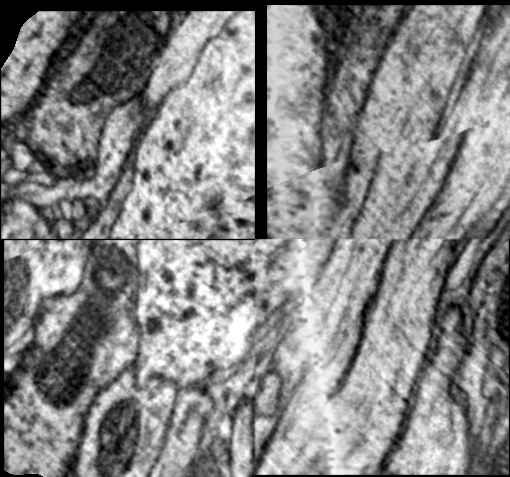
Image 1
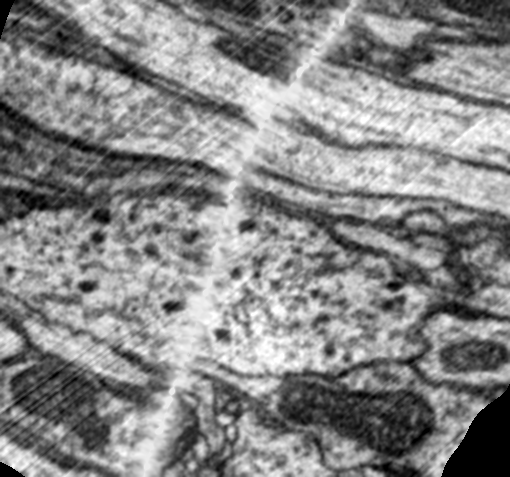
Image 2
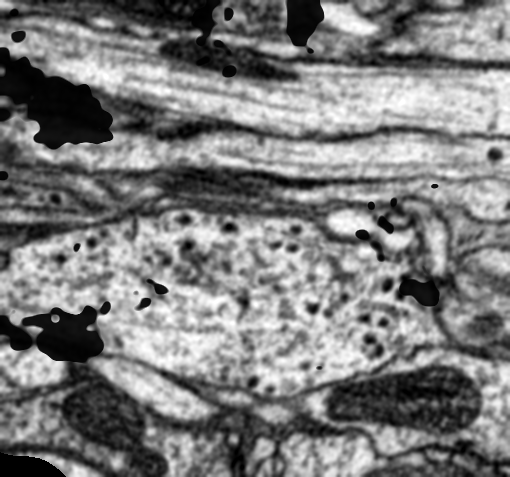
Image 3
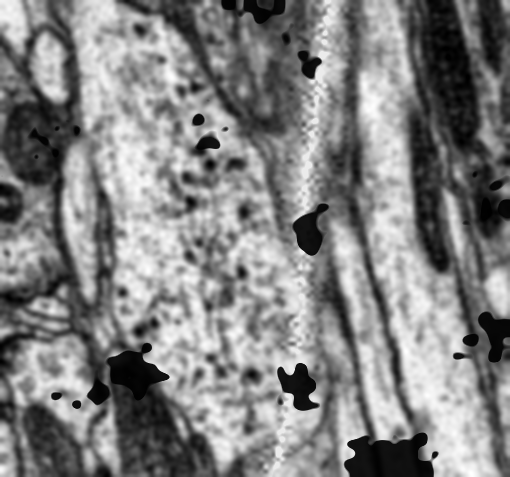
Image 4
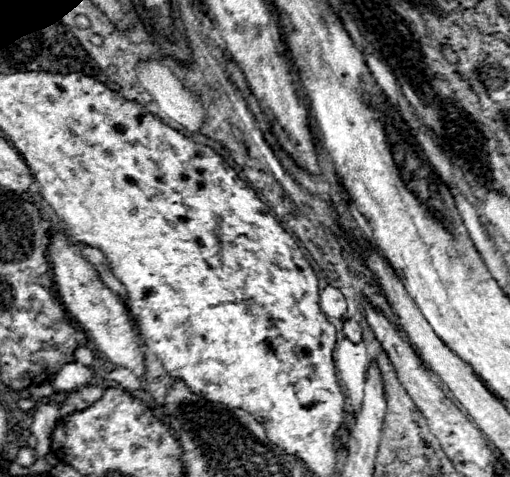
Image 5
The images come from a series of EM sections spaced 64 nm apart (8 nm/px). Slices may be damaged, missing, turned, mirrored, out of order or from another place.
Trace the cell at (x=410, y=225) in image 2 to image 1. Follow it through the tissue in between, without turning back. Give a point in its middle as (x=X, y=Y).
(x=264, y=400)

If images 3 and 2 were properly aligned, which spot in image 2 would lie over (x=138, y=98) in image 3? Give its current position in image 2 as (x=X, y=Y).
(x=191, y=85)

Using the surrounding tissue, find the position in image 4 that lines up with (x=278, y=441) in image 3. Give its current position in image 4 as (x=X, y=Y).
(x=75, y=322)

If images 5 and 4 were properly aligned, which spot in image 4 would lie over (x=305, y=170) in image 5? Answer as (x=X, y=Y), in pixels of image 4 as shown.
(x=332, y=187)

